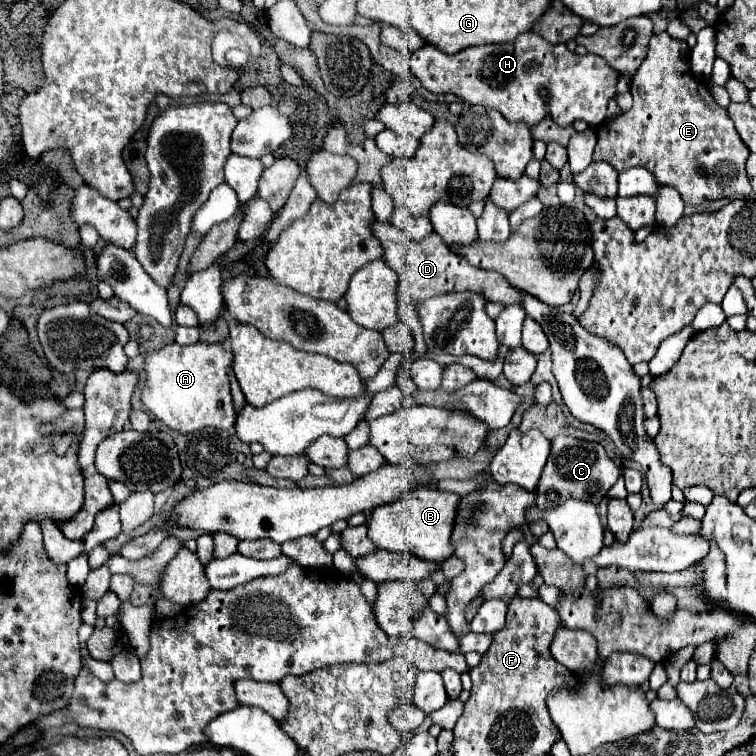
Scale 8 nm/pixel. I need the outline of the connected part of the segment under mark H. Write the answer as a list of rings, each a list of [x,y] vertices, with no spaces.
[[[524,32],[510,44],[474,46],[452,56],[426,44],[410,56],[410,66],[426,90],[434,94],[456,94],[468,104],[496,108],[508,122],[524,122],[528,126],[536,126],[546,116],[550,116],[558,126],[570,126],[578,118],[586,120],[590,126],[598,126],[606,118],[608,102],[616,96],[616,84],[620,80],[618,70],[614,70],[604,58],[594,56],[592,52],[580,56],[564,44],[550,44],[542,40],[542,36],[534,32]]]

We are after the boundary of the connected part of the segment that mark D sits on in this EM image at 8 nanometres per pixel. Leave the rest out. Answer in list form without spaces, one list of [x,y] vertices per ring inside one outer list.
[[[374,218],[372,222],[372,232],[384,248],[384,254],[382,254],[384,262],[390,264],[390,268],[398,274],[398,286],[396,286],[398,298],[404,296],[404,300],[410,302],[414,308],[420,306],[426,298],[446,294],[446,292],[466,292],[466,290],[478,292],[490,302],[500,302],[506,306],[522,304],[522,292],[514,288],[502,274],[494,270],[476,268],[466,258],[450,252],[450,248],[446,248],[446,244],[436,232],[416,242],[410,236],[406,236],[406,232],[396,228],[392,222],[386,224],[386,222],[380,222],[378,218]]]

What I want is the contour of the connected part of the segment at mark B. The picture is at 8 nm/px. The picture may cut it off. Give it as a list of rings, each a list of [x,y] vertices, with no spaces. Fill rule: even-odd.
[[[412,488],[400,500],[394,500],[392,504],[382,504],[382,506],[374,508],[374,512],[370,514],[370,520],[368,520],[368,536],[382,550],[388,550],[388,552],[404,550],[404,552],[412,552],[414,556],[418,556],[422,560],[444,562],[454,554],[450,538],[452,538],[452,528],[454,528],[460,500],[462,500],[462,496],[452,494],[452,492],[442,492],[436,488]]]

